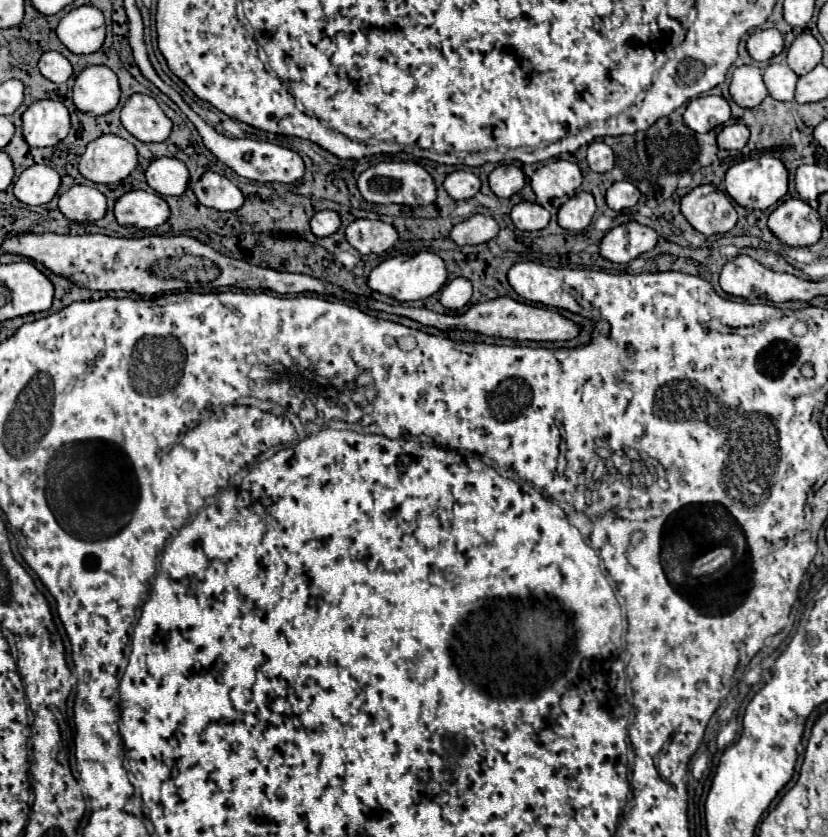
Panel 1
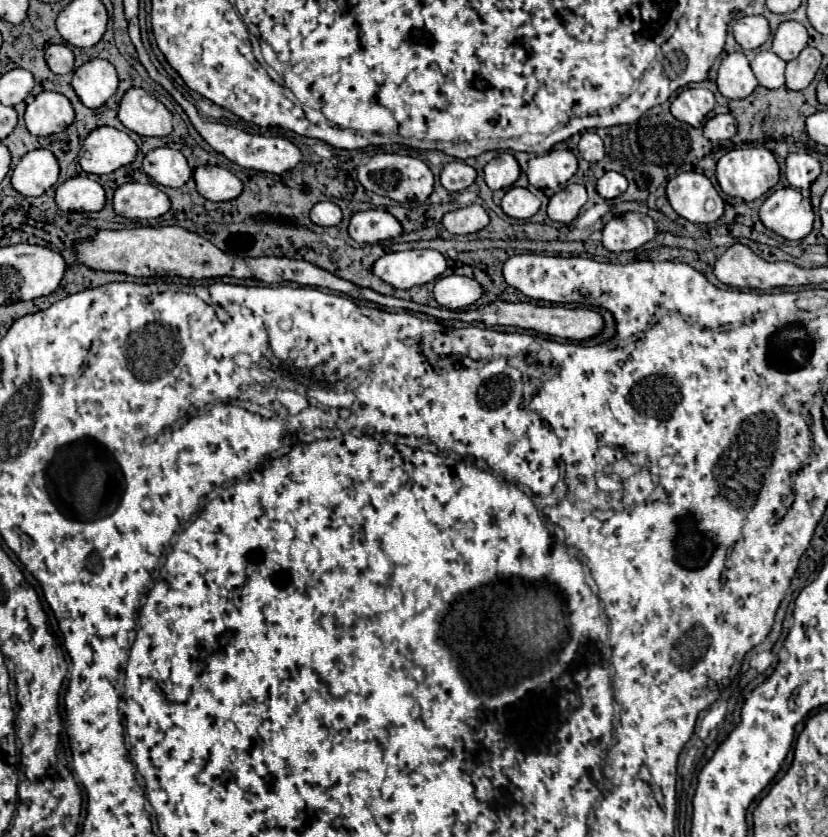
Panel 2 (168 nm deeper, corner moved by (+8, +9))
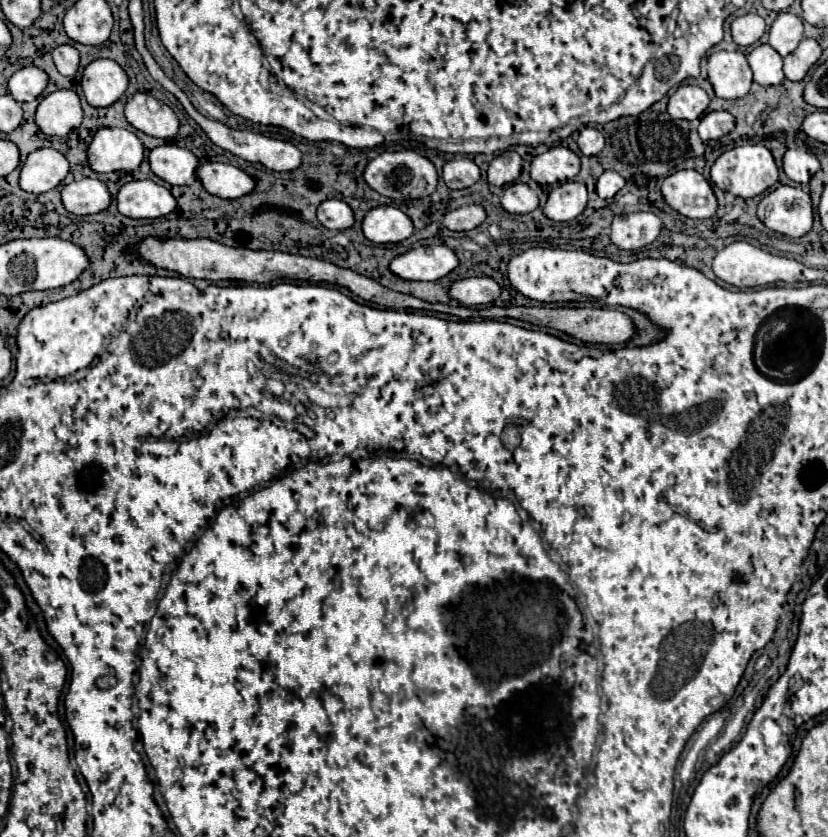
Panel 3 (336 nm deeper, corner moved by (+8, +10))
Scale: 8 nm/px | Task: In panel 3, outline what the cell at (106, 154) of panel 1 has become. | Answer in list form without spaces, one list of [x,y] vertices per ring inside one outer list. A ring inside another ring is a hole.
[[[100,128],[88,146],[88,164],[94,172],[136,170],[144,158],[140,140],[124,128]]]

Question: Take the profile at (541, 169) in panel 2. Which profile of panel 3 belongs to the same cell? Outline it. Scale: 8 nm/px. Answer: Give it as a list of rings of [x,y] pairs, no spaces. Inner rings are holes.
[[[549,148],[536,156],[530,166],[530,176],[540,186],[562,184],[580,172],[580,158],[568,148]]]

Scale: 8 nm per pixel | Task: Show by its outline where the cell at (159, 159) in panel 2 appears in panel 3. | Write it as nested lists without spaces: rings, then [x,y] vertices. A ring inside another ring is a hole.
[[[164,144],[150,152],[150,168],[152,172],[168,184],[192,184],[196,180],[198,158],[176,144]]]

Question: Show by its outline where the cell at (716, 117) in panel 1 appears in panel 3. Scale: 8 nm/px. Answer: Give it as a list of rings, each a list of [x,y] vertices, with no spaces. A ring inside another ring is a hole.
[[[680,86],[668,100],[668,114],[670,118],[684,118],[696,120],[708,108],[710,98],[700,86]]]

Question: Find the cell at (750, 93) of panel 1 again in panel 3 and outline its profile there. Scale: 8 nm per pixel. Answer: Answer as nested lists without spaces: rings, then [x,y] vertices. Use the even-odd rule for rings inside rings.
[[[722,50],[708,58],[708,80],[718,98],[742,98],[752,86],[752,70],[740,50]]]

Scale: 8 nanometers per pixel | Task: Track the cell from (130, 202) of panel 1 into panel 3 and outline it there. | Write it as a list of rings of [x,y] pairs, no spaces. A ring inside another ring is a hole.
[[[132,180],[116,196],[118,212],[128,218],[160,218],[176,208],[174,196],[152,180]]]

